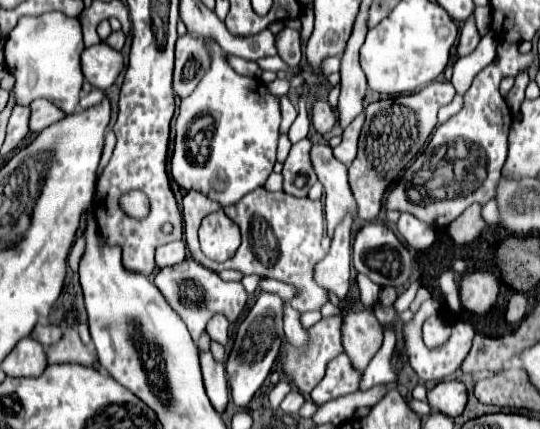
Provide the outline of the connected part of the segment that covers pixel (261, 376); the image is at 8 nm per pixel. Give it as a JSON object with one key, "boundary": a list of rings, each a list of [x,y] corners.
{"boundary":[[[260,294],[256,300],[254,308],[248,312],[248,316],[240,322],[232,350],[224,362],[226,368],[226,378],[228,378],[228,388],[230,388],[230,400],[238,406],[244,408],[256,390],[262,386],[262,382],[268,378],[272,364],[278,356],[278,350],[284,342],[284,330],[282,330],[282,298],[276,294]]]}

